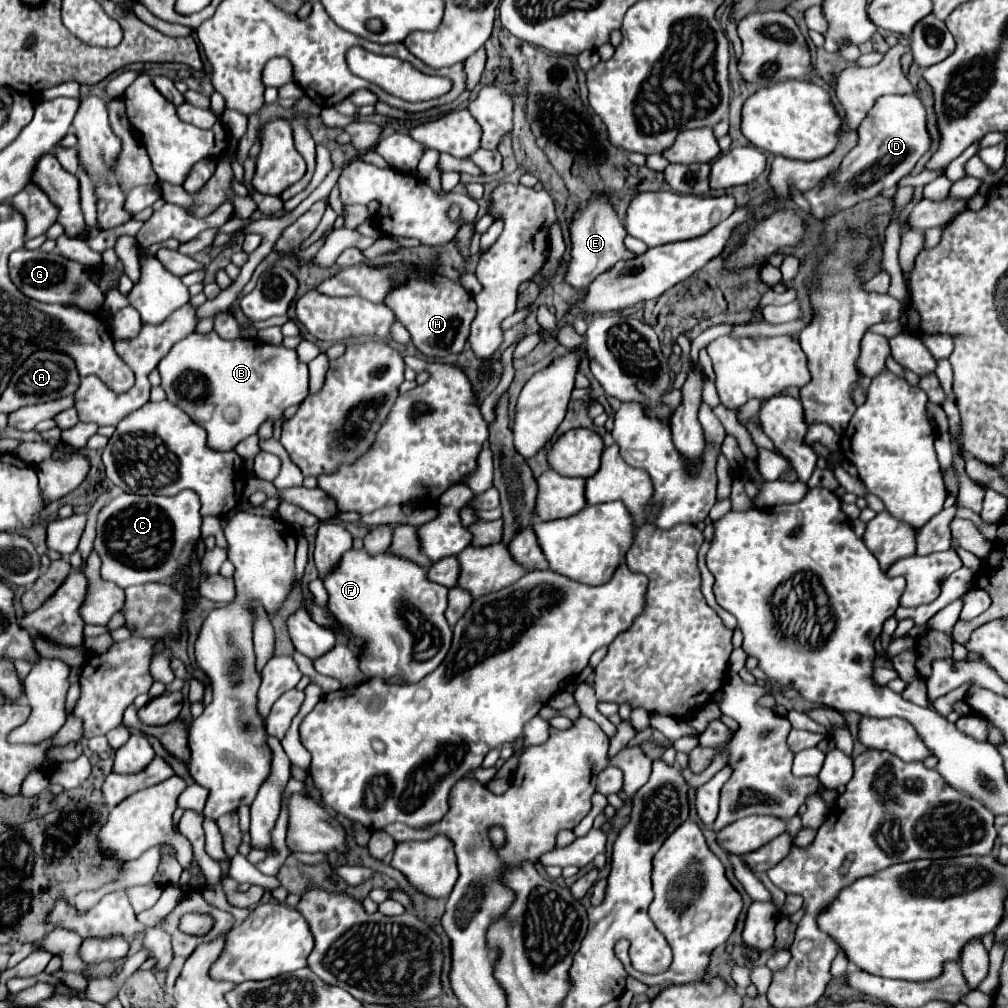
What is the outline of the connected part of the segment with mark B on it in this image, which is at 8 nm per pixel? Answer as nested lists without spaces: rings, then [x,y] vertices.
[[[216,331],[192,333],[178,341],[158,363],[158,371],[166,397],[206,429],[208,443],[216,451],[232,451],[242,439],[254,435],[264,421],[276,421],[290,405],[302,403],[308,395],[308,367],[298,361],[294,349],[264,345],[256,339],[226,341]]]

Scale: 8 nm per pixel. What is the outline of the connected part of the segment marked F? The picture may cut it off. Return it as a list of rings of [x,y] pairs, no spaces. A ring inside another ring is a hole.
[[[348,549],[322,581],[328,591],[328,609],[354,635],[366,641],[360,657],[360,671],[368,679],[388,679],[398,675],[408,683],[416,683],[432,673],[446,657],[452,643],[452,629],[444,617],[448,607],[448,587],[428,581],[426,567],[390,551],[368,555],[364,549]],[[408,605],[424,619],[416,631],[416,639],[402,617],[402,611]]]

